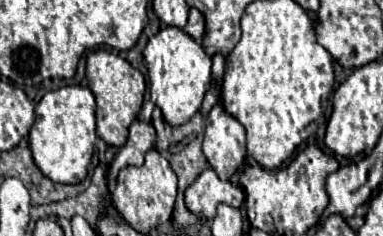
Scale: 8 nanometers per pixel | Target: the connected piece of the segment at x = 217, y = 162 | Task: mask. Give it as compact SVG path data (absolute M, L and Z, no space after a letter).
M221 103L207 115L203 153L219 179L225 181L229 181L245 161L245 127L235 117L227 115Z

